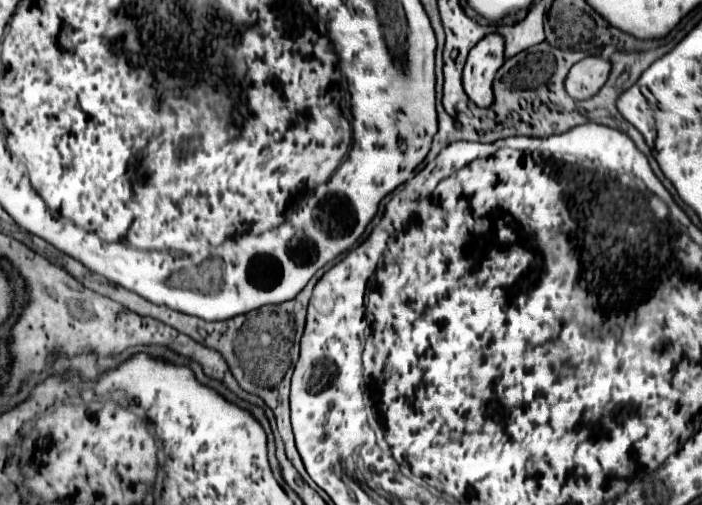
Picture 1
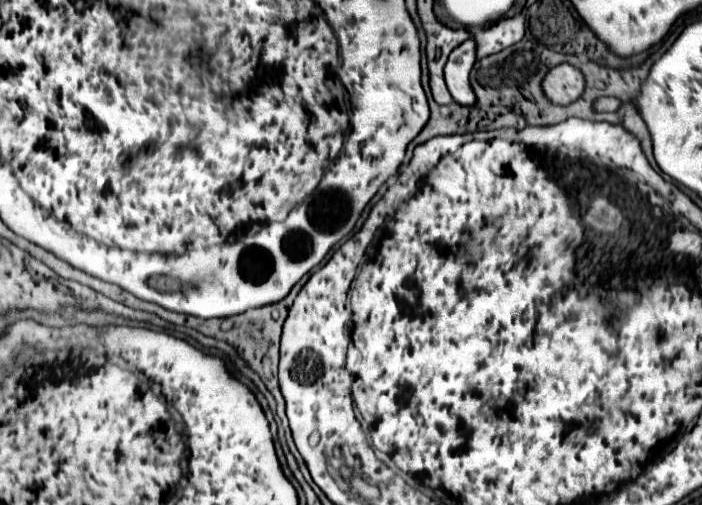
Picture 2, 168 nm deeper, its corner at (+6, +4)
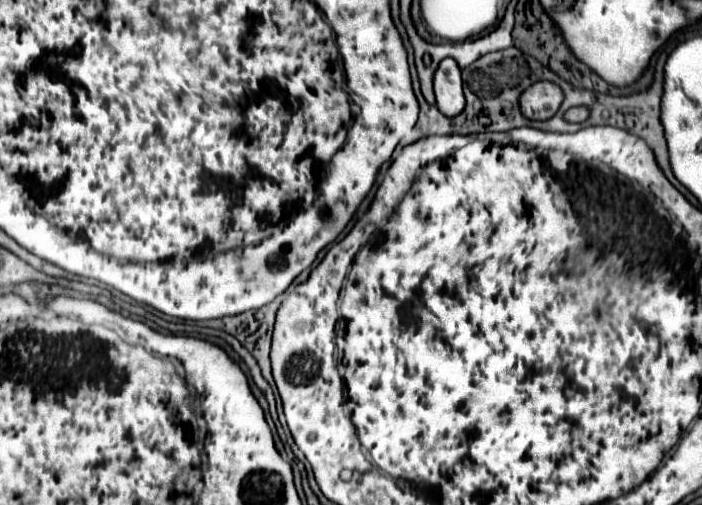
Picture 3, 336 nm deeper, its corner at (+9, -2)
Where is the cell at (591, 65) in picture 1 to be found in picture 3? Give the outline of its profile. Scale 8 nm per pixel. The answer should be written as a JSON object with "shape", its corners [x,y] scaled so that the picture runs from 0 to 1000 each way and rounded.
{"shape":[[[765,160],[742,188],[742,224],[754,236],[785,236],[802,204],[802,176],[785,160]]]}

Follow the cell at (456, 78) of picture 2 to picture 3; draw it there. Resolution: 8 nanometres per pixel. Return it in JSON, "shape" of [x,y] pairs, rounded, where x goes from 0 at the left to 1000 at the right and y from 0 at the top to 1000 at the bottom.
{"shape":[[[631,117],[620,145],[620,192],[631,228],[648,232],[662,216],[662,188],[657,176],[657,137],[648,117]]]}

